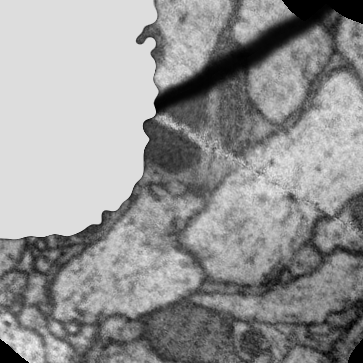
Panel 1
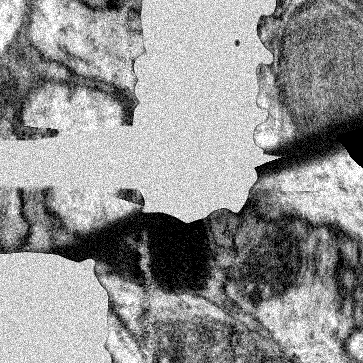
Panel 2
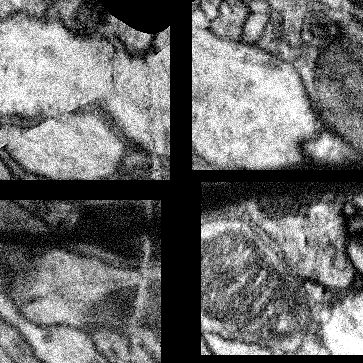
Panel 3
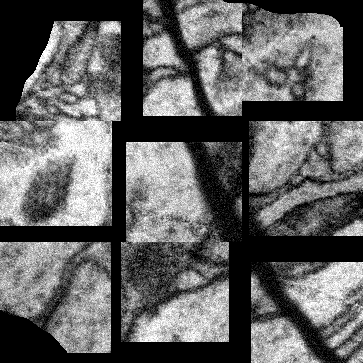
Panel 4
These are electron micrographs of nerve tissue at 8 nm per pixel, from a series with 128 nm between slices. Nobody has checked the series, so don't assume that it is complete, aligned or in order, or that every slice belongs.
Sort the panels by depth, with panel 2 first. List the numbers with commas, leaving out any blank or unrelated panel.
2, 3, 1, 4

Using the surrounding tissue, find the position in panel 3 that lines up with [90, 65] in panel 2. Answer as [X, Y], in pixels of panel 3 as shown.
[104, 101]

